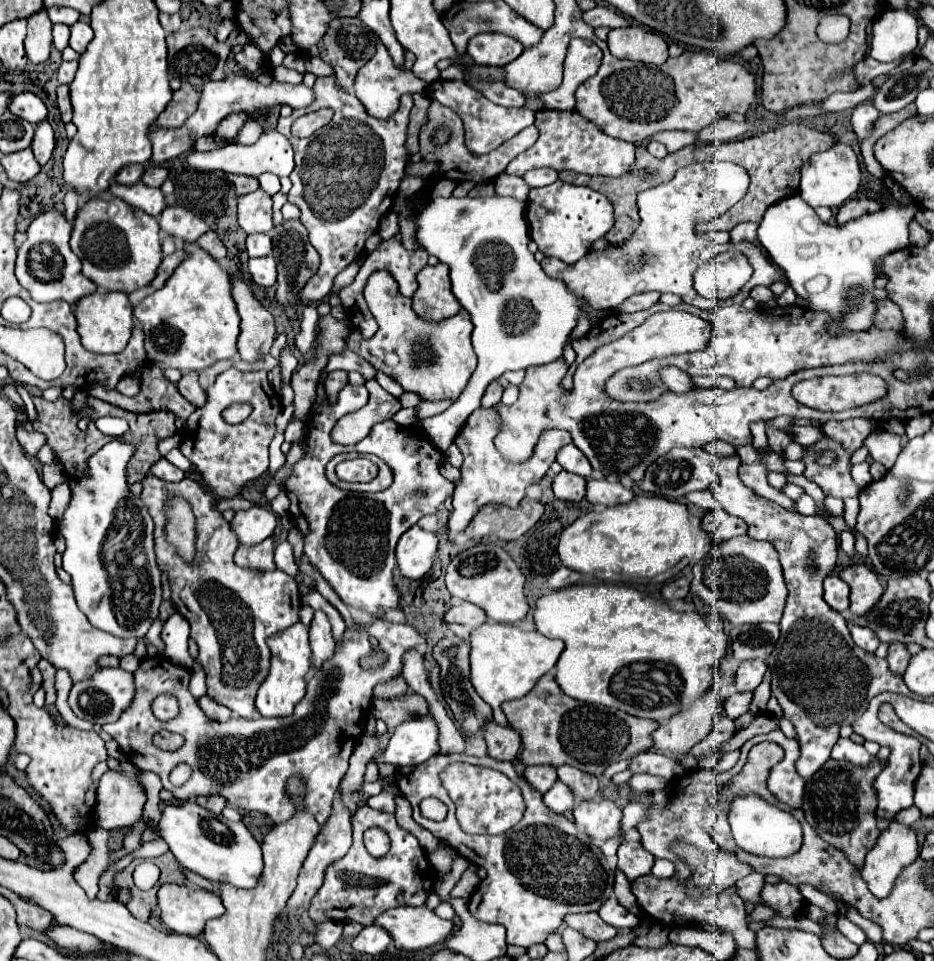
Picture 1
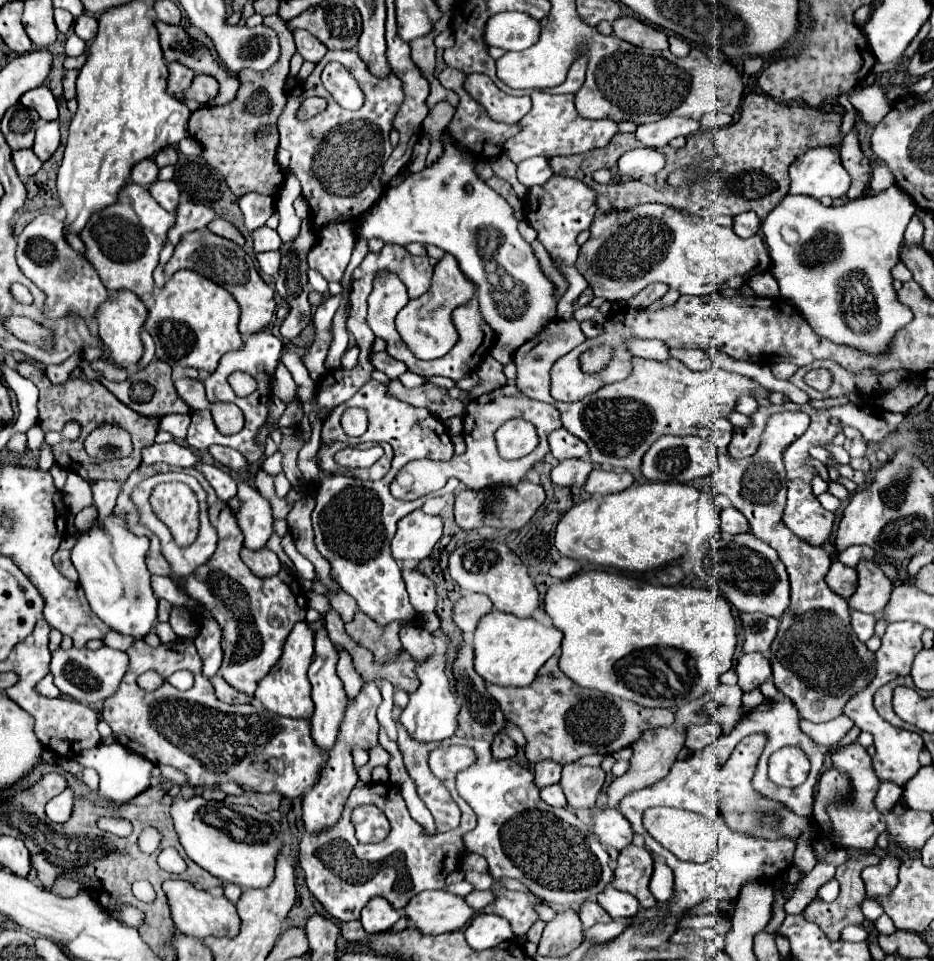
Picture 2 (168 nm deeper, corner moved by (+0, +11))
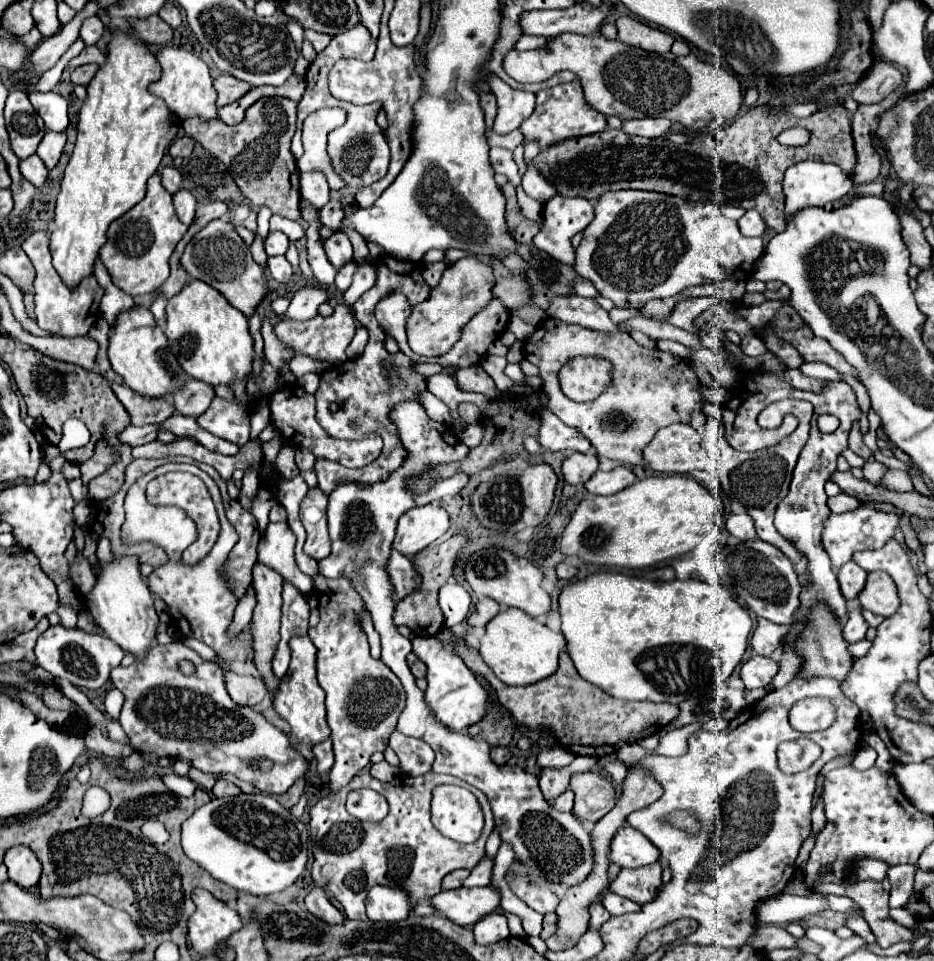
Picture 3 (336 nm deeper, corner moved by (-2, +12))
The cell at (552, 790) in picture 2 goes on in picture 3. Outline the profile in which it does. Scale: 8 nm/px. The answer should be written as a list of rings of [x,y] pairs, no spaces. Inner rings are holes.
[[[568,789],[566,793],[562,793],[556,801],[554,801],[554,809],[556,811],[572,811],[574,807],[574,793]]]

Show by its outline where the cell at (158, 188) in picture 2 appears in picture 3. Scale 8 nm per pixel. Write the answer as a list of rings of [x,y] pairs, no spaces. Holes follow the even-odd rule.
[[[182,189],[174,195],[174,207],[176,207],[176,213],[178,213],[178,219],[184,223],[184,225],[190,225],[194,221],[194,213],[196,213],[196,197]]]

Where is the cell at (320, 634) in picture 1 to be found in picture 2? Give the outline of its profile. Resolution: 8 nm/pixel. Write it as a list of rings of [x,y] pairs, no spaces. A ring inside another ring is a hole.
[[[320,626],[314,632],[314,660],[308,670],[308,680],[312,684],[312,702],[314,702],[314,714],[312,714],[312,738],[318,746],[324,750],[330,750],[338,736],[338,726],[342,726],[342,718],[348,706],[348,698],[342,688],[342,680],[336,674],[336,662],[338,662],[338,650],[330,642],[328,632],[324,626]]]

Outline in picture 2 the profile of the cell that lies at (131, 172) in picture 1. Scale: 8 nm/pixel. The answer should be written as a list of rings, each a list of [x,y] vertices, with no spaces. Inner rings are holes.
[[[144,160],[144,162],[138,162],[138,166],[134,166],[130,180],[140,186],[148,186],[156,182],[156,176],[158,176],[158,166],[154,164],[154,160]]]

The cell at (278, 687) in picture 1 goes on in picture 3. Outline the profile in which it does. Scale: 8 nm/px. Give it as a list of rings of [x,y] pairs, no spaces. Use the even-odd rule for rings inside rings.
[[[296,637],[290,641],[292,661],[288,673],[280,679],[280,691],[274,697],[274,711],[290,725],[292,735],[298,741],[308,739],[312,745],[326,741],[330,737],[330,729],[326,723],[326,707],[324,707],[324,691],[316,681],[316,647],[308,637]]]

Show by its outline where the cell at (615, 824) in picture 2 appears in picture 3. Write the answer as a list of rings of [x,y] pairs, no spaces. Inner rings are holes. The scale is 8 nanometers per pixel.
[[[624,825],[612,841],[610,859],[622,869],[638,869],[656,863],[660,859],[660,851],[642,833]]]

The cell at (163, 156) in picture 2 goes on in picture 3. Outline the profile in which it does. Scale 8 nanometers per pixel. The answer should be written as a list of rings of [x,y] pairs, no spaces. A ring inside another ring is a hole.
[[[184,135],[184,137],[178,137],[172,141],[170,145],[170,155],[172,157],[188,157],[194,149],[194,143],[192,143],[192,137]]]

